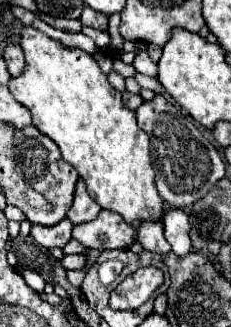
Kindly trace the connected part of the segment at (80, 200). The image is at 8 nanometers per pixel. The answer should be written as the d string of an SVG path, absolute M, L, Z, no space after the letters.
M78 179L78 183L76 183L76 195L74 195L72 209L68 211L68 219L74 225L78 225L78 223L86 223L86 221L96 219L98 213L100 213L100 207L92 201L92 197L88 197L84 181Z

